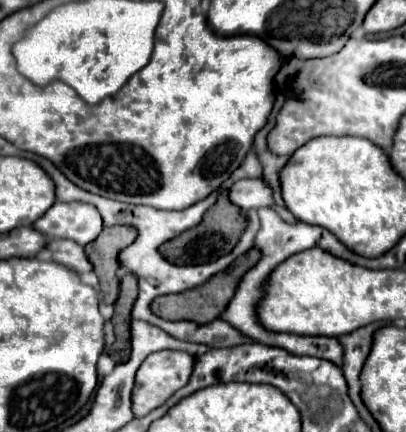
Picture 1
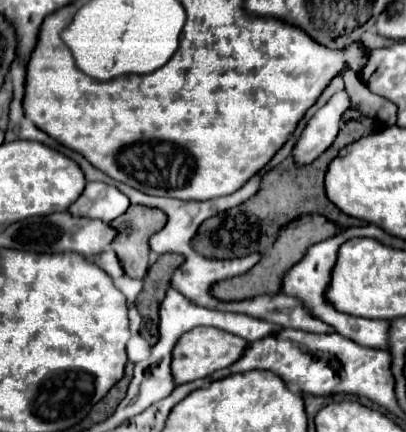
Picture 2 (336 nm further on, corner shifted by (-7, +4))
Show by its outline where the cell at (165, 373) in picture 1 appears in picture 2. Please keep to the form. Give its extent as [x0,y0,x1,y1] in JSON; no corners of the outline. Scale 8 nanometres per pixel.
[171,328,247,386]

